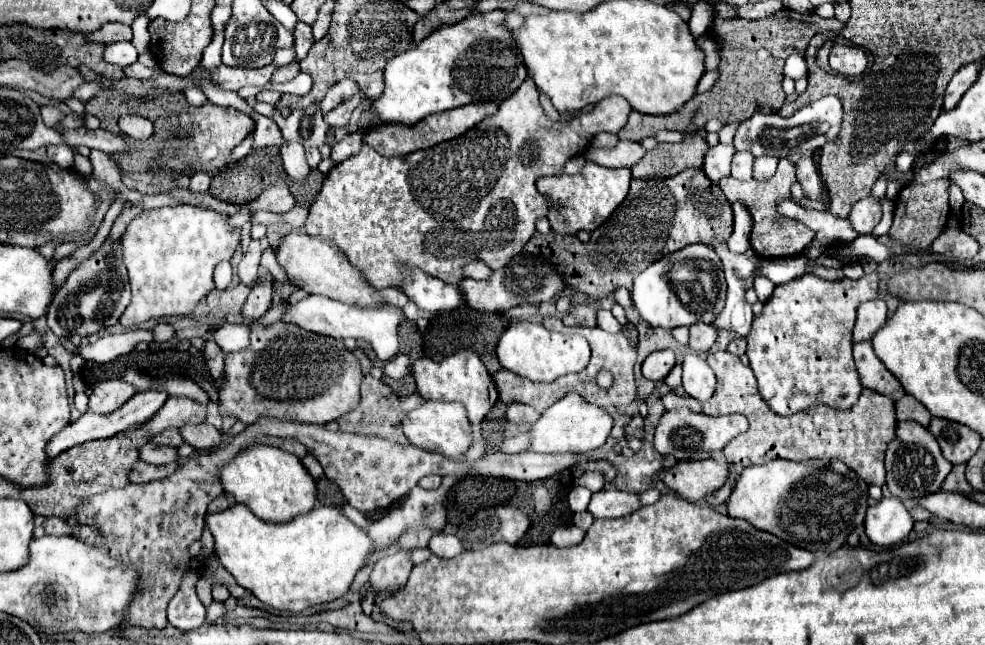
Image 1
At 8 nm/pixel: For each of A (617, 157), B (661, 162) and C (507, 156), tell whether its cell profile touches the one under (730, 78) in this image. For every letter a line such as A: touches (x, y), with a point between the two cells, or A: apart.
A: touches (629, 139)
B: touches (695, 131)
C: touches (626, 122)

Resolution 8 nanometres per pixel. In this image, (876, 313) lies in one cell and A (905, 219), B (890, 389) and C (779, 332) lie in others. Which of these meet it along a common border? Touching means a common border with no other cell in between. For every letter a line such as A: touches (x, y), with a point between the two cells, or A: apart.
A: apart
B: touches (862, 340)
C: touches (856, 315)

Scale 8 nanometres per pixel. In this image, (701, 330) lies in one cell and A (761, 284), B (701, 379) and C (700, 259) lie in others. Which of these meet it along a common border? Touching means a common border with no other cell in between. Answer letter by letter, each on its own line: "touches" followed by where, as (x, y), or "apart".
A: apart
B: touches (695, 351)
C: touches (701, 322)

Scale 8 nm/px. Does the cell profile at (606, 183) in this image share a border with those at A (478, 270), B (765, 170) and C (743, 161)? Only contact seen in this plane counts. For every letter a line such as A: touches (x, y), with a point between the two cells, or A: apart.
A: apart
B: apart
C: apart

